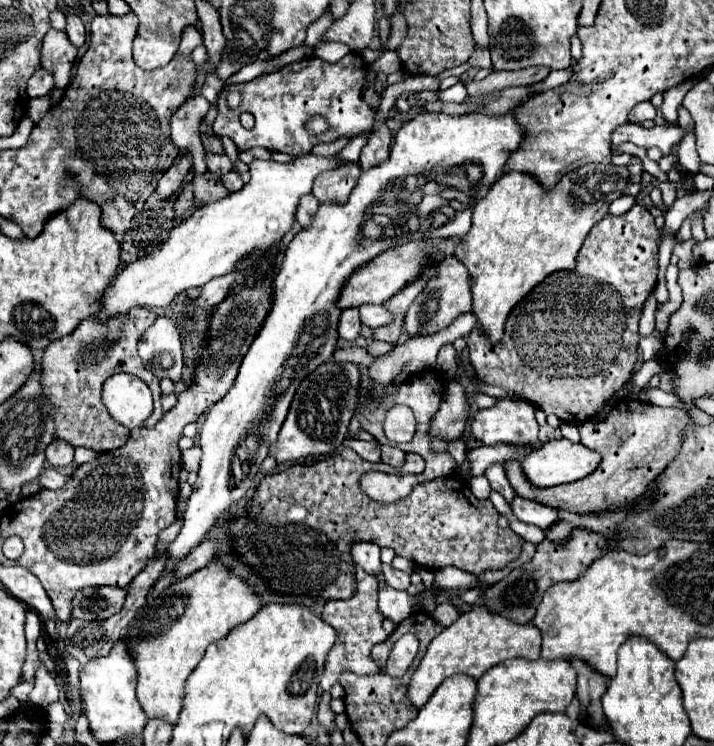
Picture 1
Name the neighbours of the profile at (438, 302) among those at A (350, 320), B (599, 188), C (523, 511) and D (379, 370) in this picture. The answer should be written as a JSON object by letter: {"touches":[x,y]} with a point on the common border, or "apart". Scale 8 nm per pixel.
{"A":"apart","B":{"touches":[469,279]},"C":"apart","D":{"touches":[442,328]}}

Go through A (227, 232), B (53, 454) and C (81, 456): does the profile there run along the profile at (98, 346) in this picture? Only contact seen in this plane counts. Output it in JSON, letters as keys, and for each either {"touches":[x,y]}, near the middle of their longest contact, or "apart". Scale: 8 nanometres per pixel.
{"A":{"touches":[125,313]},"B":{"touches":[66,441]},"C":{"touches":[88,448]}}

